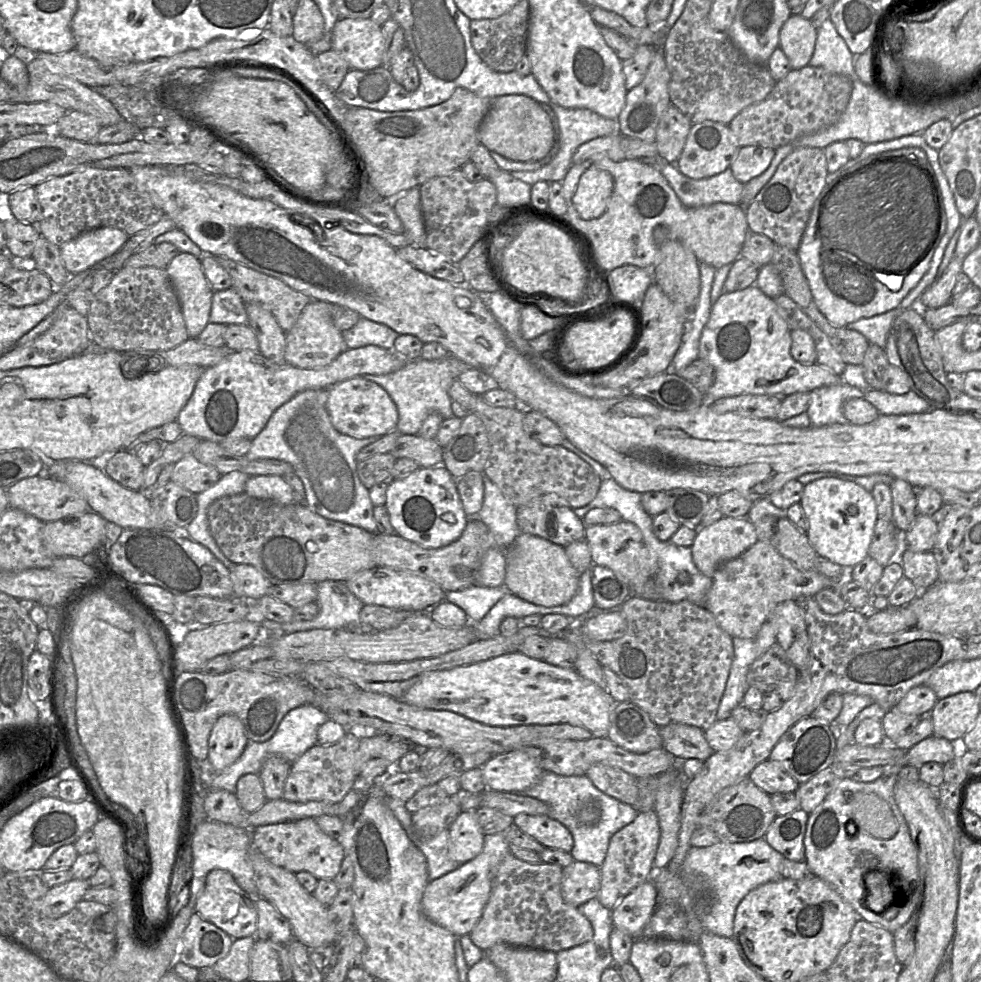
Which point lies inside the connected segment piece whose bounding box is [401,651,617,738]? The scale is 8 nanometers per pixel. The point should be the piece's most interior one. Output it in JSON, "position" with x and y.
{"position":[513,689]}

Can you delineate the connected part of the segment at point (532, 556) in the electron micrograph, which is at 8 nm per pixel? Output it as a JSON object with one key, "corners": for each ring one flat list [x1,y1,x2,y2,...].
{"corners":[[520,532,506,549,504,584,510,593,531,603,546,607,566,604,579,589,580,575,570,562,564,546,539,536]]}

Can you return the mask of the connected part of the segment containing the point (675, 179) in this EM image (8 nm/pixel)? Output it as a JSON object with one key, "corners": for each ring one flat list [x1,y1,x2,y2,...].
{"corners":[[661,160,661,174,667,180,680,202,689,208,706,206,714,203,740,204,744,184,736,180,730,168,714,176,702,179,692,179,683,175,676,163]]}

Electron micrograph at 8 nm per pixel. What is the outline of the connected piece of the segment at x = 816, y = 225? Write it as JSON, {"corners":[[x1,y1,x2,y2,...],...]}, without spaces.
{"corners":[[904,147,871,155,857,164,853,172,846,176,828,197,825,197,829,186,830,184,826,183,812,207,805,231,797,249,797,255,813,299,821,313,833,326,846,327,848,324,861,318,869,318,900,306,902,300,928,271,936,247,946,231,947,216,942,195,939,194,941,190,936,175,926,153,919,147]]}

